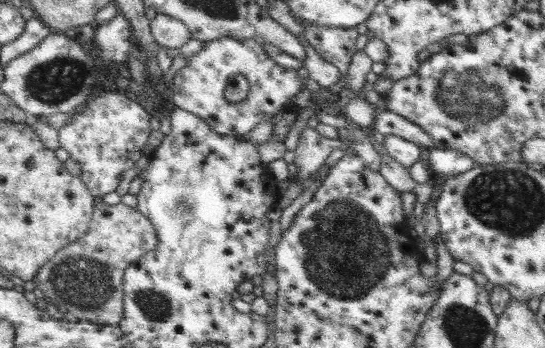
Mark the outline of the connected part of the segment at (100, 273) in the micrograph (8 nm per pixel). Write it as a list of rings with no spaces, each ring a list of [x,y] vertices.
[[[96,202],[96,212],[88,234],[64,248],[52,258],[36,276],[36,286],[44,292],[48,302],[54,302],[62,312],[74,314],[78,320],[90,320],[94,324],[120,326],[124,320],[124,276],[128,268],[144,254],[158,248],[158,232],[148,216],[138,208],[126,204],[110,206]]]

